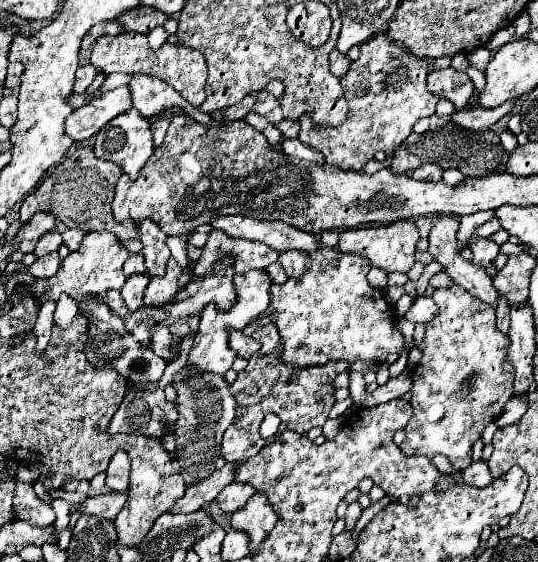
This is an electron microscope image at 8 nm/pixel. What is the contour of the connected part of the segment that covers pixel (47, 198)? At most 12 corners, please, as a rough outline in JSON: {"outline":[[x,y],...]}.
{"outline":[[81,147],[21,203],[69,227],[139,239],[111,213],[123,169]]}

